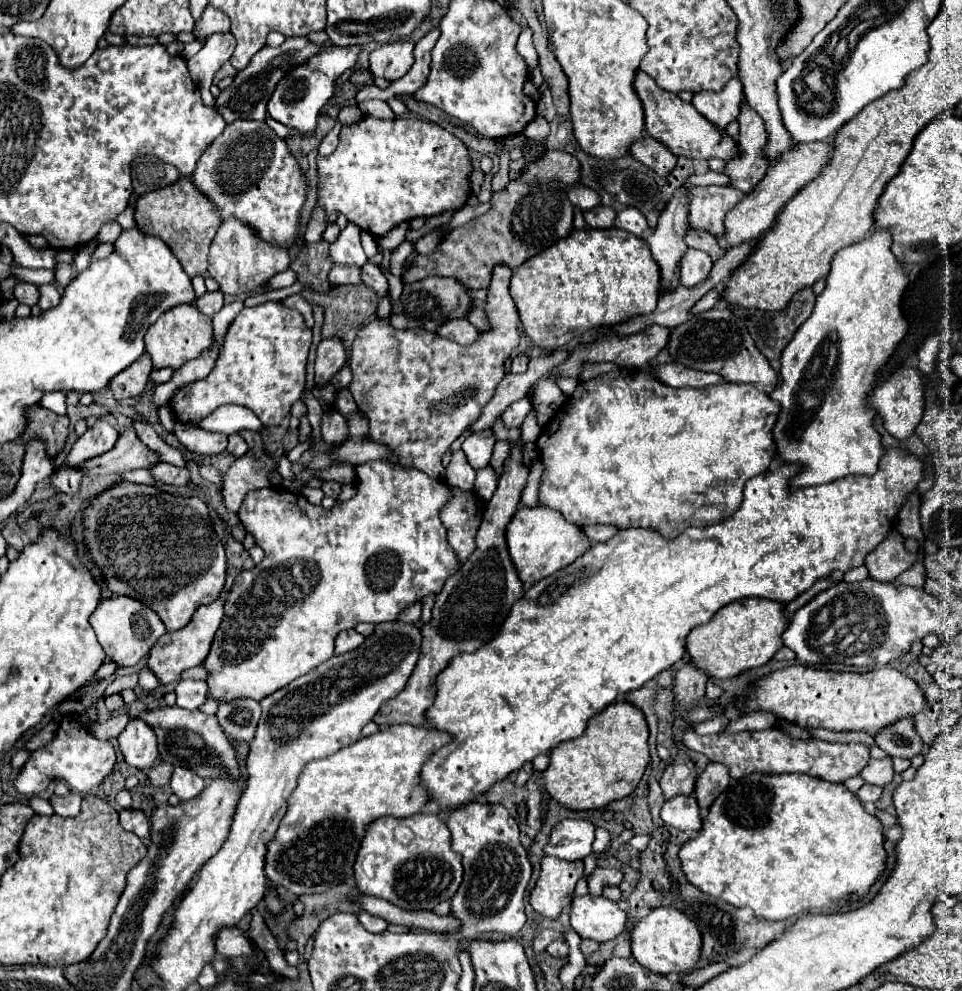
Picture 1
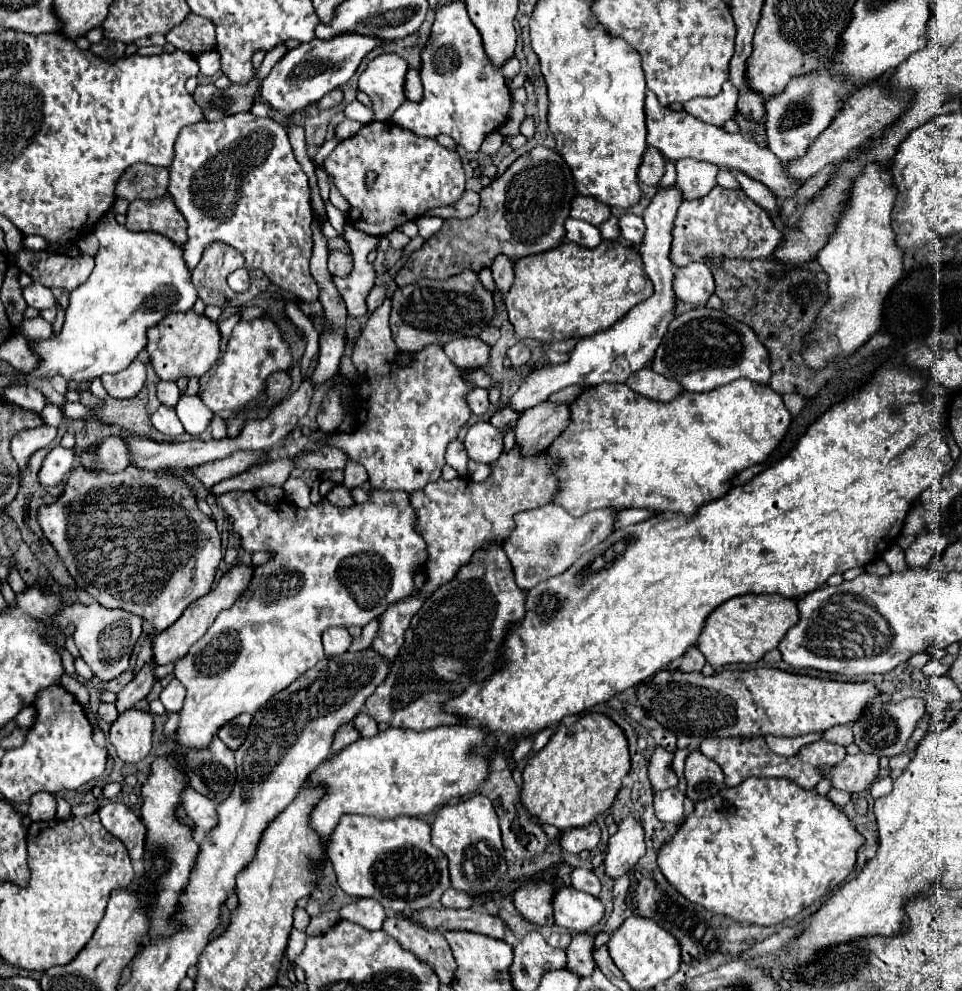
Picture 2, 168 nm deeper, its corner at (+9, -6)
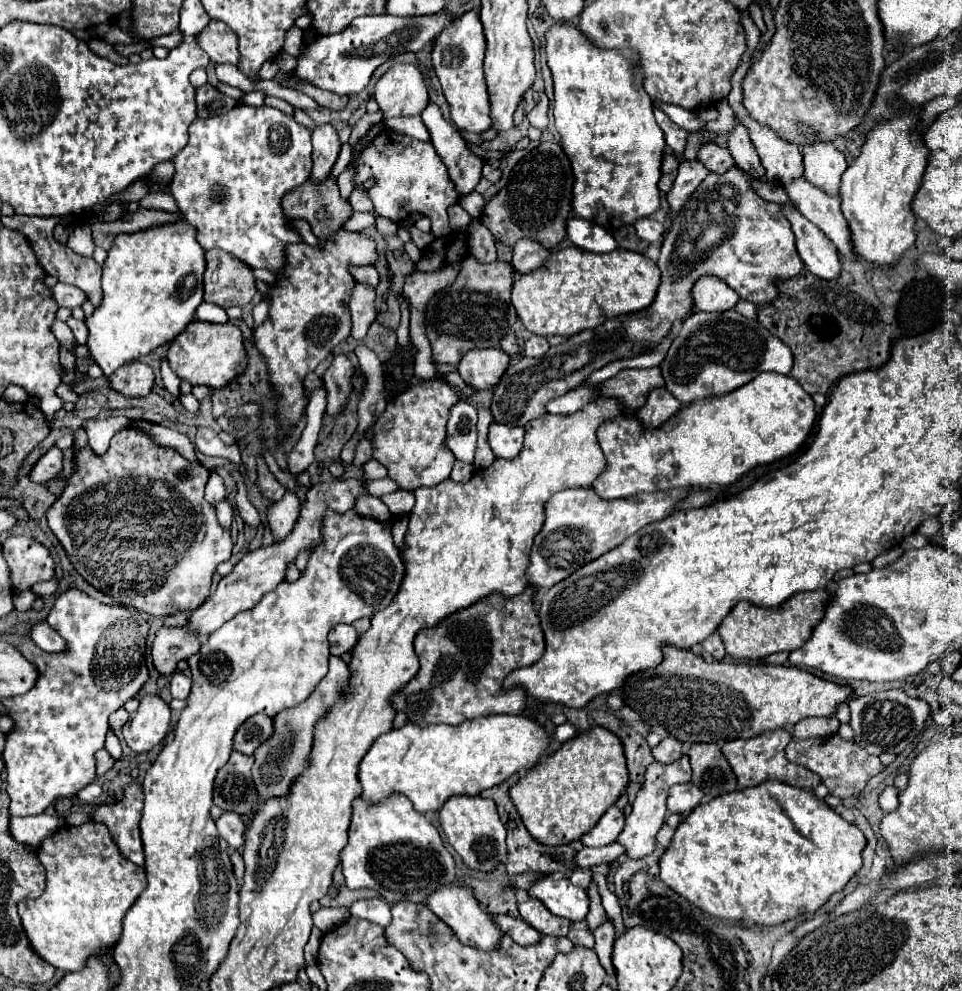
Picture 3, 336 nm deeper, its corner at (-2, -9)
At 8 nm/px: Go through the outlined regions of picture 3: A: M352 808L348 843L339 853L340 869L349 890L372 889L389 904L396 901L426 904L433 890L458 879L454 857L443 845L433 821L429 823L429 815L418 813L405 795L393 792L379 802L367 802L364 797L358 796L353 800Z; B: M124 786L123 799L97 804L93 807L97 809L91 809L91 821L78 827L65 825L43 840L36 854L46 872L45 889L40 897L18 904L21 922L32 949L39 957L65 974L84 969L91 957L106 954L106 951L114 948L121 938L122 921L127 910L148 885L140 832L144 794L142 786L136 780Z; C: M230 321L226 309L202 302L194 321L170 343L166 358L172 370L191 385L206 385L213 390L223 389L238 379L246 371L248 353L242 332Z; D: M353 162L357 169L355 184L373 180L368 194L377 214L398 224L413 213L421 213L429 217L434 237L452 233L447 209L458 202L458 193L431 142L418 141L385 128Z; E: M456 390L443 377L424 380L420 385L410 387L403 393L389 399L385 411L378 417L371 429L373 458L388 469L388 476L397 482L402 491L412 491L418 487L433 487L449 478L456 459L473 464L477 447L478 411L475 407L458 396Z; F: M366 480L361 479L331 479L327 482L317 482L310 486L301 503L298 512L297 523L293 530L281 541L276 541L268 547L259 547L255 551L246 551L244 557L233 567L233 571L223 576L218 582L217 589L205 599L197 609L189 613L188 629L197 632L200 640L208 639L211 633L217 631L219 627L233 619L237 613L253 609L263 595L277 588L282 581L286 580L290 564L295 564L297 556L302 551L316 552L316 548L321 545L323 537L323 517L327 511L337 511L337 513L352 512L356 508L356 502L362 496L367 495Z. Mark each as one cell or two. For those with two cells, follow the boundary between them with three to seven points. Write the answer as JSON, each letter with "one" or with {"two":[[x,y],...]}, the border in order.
{"A":"one","B":{"two":[[91,820],[102,822],[106,826],[117,850],[127,860],[143,866]]},"C":{"two":[[194,319],[199,318],[209,322],[220,323],[229,322]]},"D":"one","E":{"two":[[460,399],[449,409],[445,422],[444,443],[456,458]]},"F":"one"}

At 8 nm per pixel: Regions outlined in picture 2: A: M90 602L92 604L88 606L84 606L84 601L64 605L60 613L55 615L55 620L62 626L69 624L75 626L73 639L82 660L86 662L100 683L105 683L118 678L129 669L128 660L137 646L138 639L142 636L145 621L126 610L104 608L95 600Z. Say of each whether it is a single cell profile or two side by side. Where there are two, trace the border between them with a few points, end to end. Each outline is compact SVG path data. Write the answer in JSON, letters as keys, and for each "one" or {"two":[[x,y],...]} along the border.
{"A":"one"}

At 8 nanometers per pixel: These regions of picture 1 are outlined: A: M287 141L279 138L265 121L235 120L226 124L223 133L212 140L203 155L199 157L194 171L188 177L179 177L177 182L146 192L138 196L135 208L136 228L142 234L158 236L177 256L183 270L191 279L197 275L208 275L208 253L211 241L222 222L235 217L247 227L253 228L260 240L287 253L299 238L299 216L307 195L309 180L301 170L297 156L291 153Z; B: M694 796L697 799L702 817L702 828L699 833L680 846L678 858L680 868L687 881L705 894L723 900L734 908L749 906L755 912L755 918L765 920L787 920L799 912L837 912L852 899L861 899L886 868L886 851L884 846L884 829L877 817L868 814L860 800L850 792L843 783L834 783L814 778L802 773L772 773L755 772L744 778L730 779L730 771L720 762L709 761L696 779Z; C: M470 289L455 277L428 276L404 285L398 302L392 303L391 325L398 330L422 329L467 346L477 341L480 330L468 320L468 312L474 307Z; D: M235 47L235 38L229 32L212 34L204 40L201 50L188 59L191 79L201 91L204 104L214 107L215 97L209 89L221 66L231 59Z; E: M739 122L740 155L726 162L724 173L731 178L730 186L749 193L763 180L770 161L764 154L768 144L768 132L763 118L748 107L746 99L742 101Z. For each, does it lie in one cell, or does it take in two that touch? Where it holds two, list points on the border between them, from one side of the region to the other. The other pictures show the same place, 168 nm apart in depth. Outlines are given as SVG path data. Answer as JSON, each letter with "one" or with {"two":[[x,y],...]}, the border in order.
{"A":{"two":[[187,177],[213,204],[222,221]]},"B":{"two":[[731,780],[725,790],[710,804],[708,812],[702,817]]},"C":{"two":[[467,319],[464,317],[450,319],[437,332]]},"D":"one","E":"one"}

